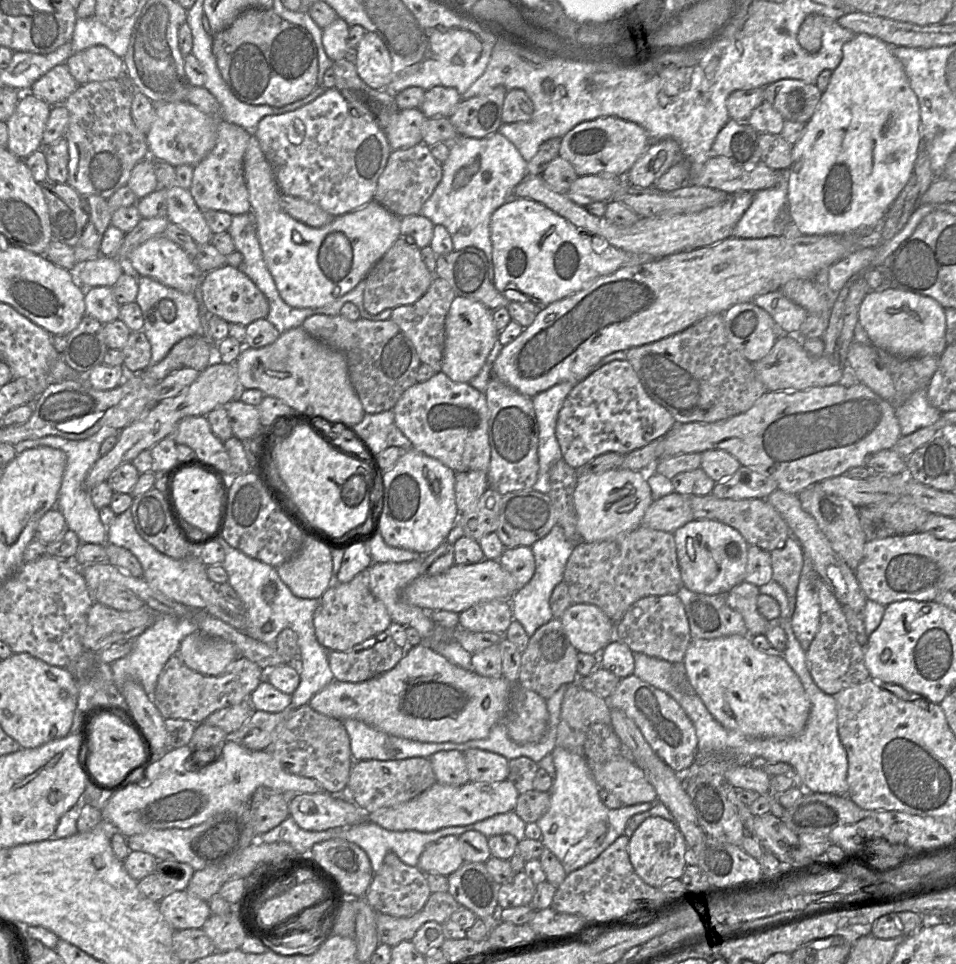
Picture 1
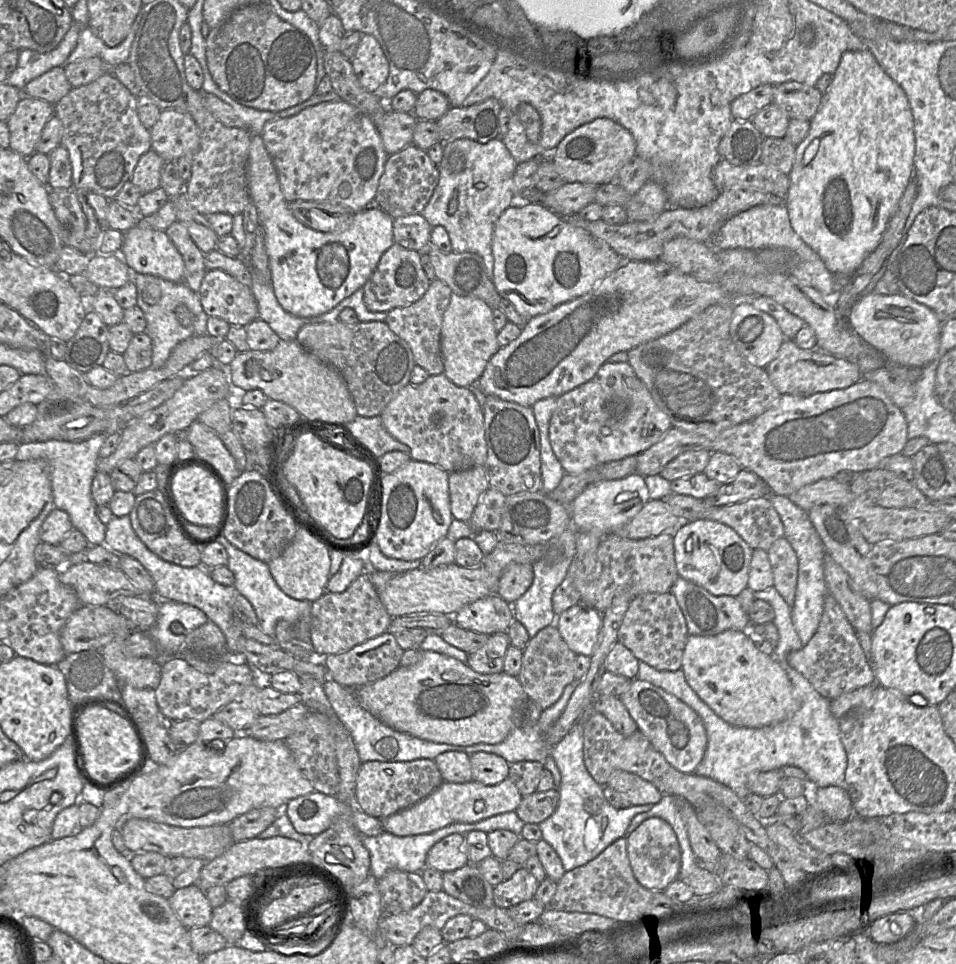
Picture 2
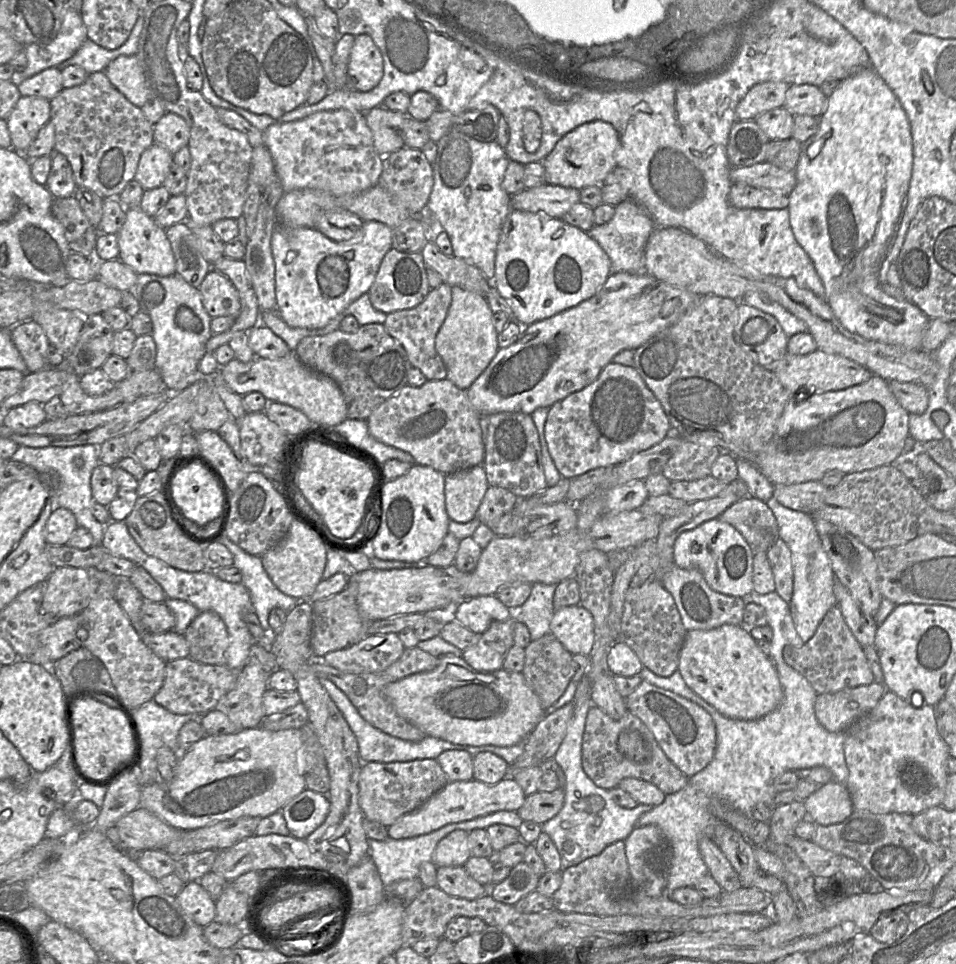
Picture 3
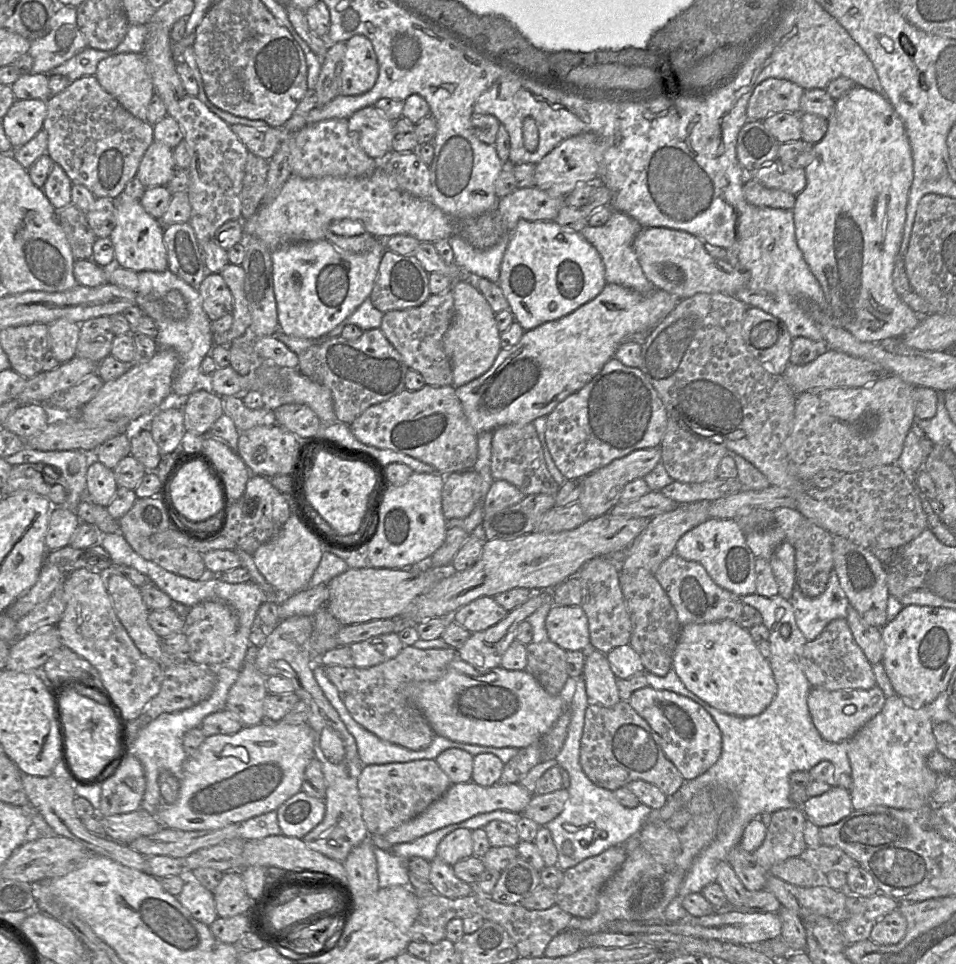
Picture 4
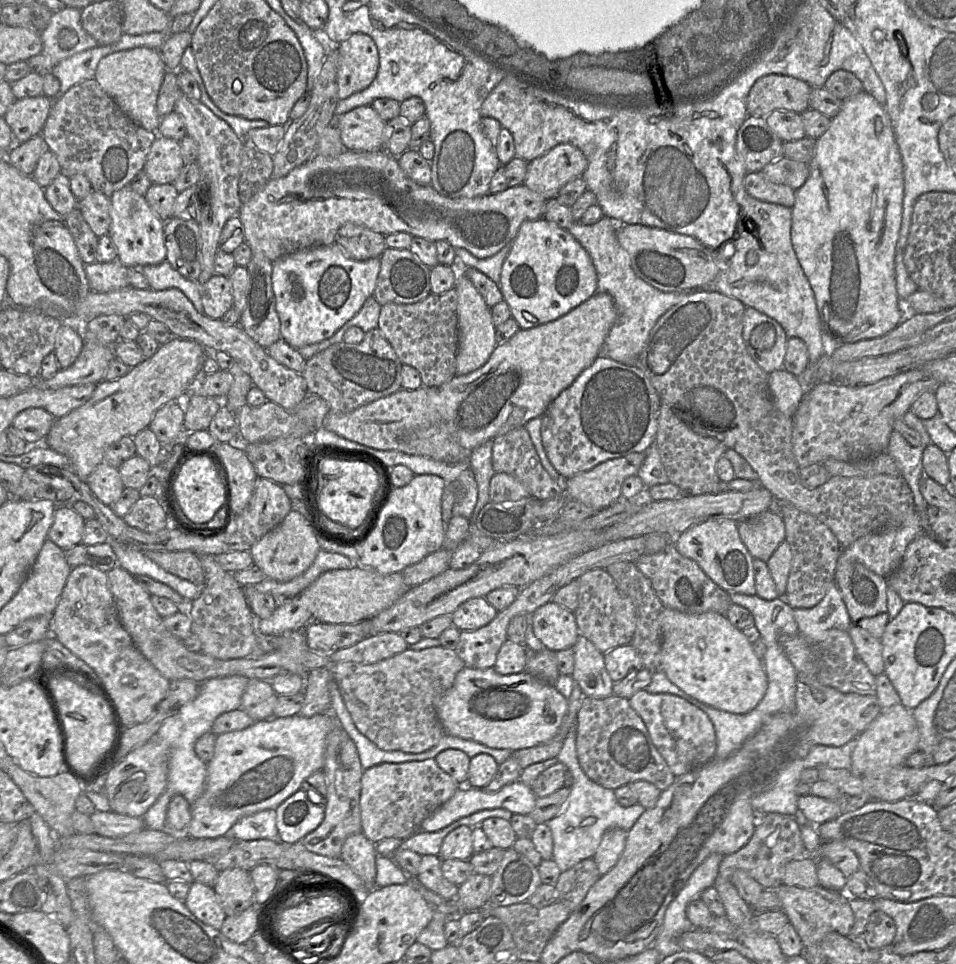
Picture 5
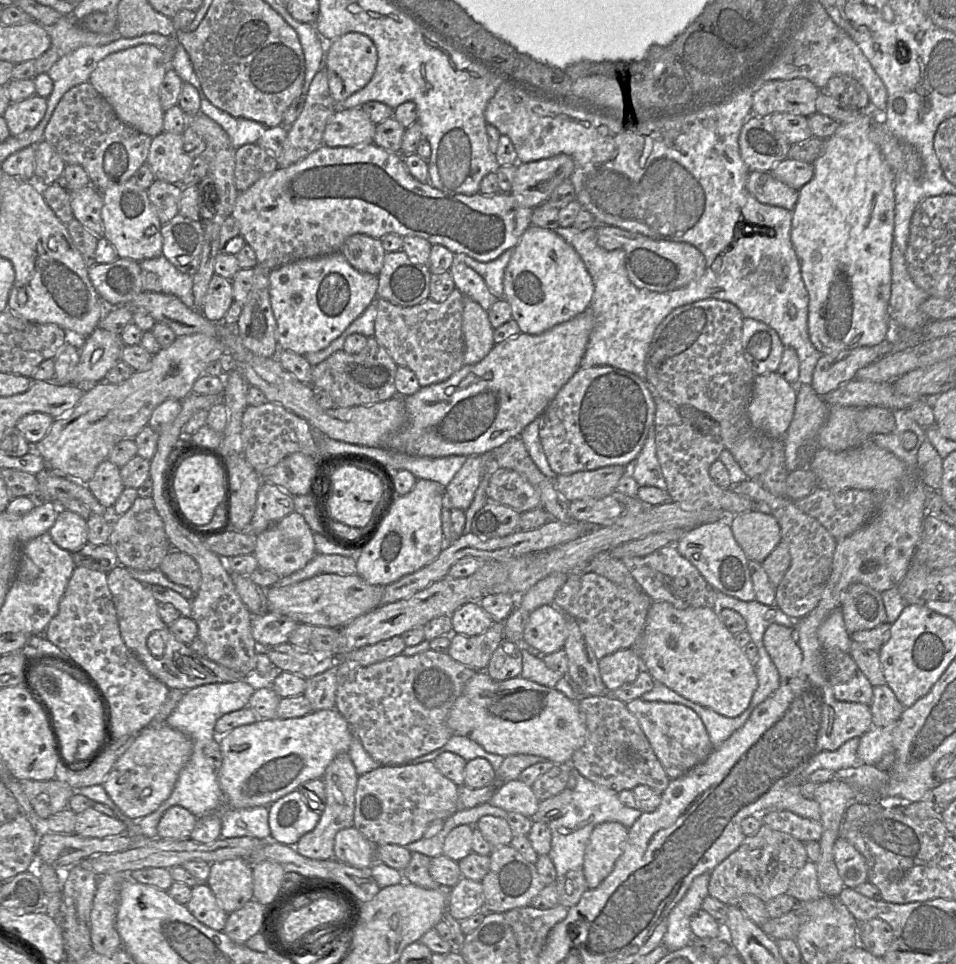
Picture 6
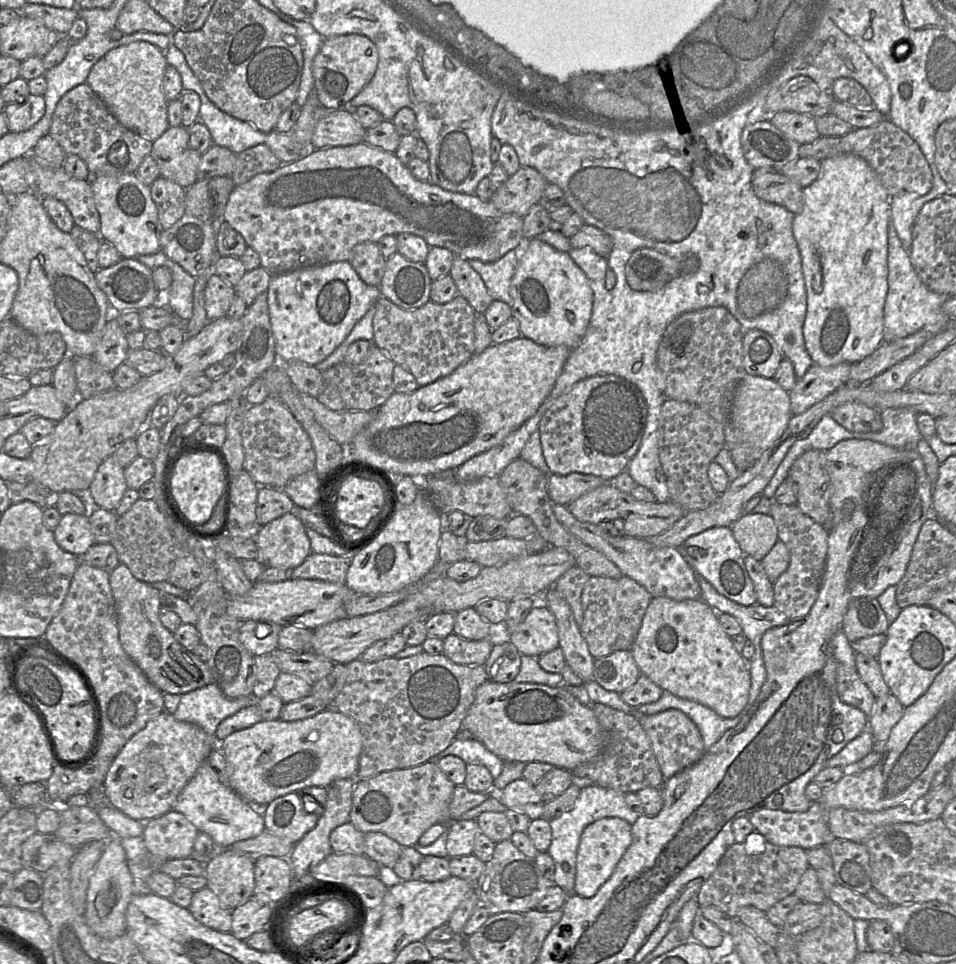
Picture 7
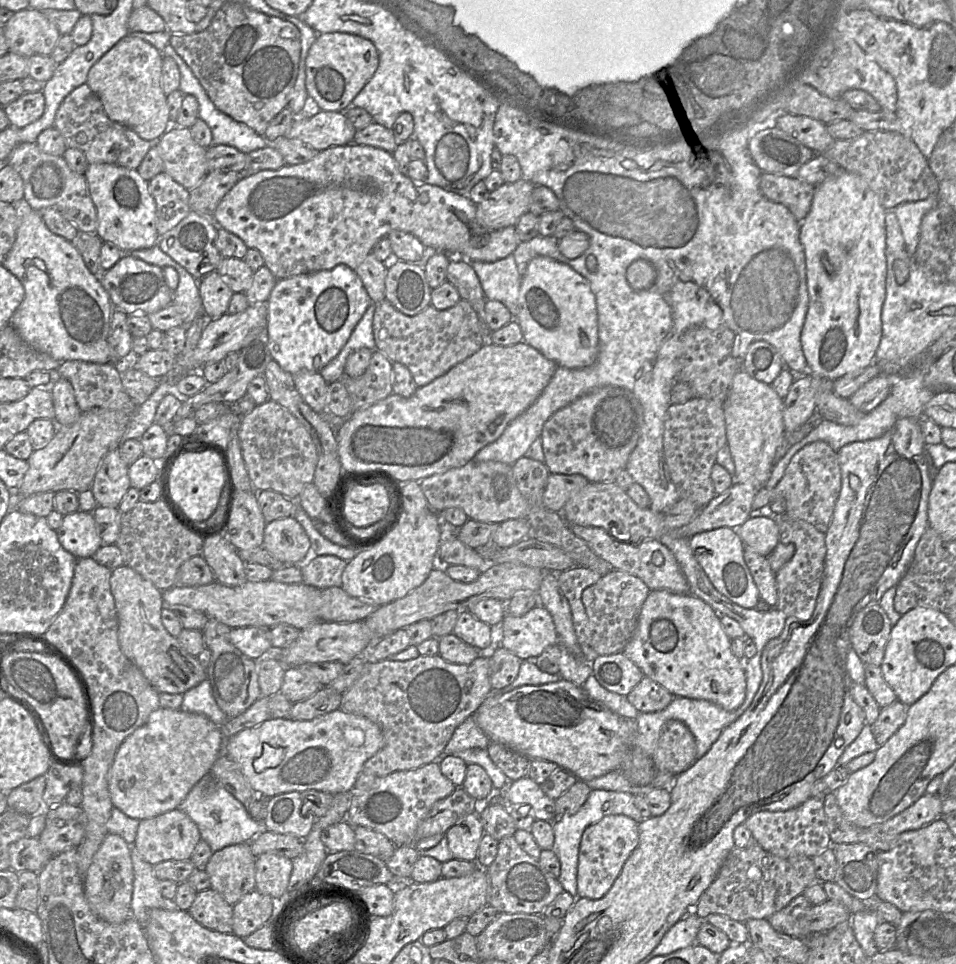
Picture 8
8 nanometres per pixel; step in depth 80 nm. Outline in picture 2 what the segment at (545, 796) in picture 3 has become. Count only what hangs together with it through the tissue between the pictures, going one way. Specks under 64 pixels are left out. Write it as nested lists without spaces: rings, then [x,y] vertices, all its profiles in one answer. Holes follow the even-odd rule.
[[[558,789],[536,791],[523,797],[515,812],[525,824],[540,824],[555,812],[559,798]]]

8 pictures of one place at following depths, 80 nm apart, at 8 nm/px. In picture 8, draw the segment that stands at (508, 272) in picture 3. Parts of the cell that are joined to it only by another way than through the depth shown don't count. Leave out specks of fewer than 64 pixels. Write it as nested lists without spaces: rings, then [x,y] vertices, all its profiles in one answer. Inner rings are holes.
[[[550,257],[533,258],[521,279],[517,321],[523,341],[557,366],[578,369],[592,365],[598,356],[598,313],[587,279],[567,264]]]

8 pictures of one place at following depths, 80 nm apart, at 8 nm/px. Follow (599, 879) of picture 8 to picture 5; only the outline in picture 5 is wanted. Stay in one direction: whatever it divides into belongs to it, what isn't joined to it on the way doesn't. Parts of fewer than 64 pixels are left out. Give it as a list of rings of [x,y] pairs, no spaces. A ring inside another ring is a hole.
[[[613,828],[605,832],[593,856],[600,876],[608,873],[617,863],[624,850],[628,831]]]

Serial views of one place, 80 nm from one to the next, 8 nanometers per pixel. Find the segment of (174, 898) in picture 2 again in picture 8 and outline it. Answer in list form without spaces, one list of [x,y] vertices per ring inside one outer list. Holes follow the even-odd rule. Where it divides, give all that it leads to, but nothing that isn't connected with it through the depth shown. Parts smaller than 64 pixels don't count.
[[[207,889],[197,892],[187,912],[197,923],[209,930],[233,934],[232,907],[219,893]]]

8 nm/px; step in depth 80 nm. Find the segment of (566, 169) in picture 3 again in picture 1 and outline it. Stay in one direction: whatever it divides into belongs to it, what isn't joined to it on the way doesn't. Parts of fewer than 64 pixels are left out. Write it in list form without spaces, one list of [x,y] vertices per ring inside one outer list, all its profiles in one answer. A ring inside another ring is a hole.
[[[614,116],[599,117],[583,121],[567,132],[561,139],[558,156],[571,163],[578,177],[597,174],[625,177],[650,143],[640,125]]]

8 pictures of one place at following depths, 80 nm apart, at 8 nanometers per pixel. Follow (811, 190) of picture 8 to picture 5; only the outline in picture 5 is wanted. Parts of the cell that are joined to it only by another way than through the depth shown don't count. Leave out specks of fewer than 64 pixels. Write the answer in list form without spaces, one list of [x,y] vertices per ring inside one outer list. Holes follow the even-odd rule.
[[[761,171],[747,172],[744,178],[746,192],[758,200],[792,208],[796,191],[784,184],[767,179]]]

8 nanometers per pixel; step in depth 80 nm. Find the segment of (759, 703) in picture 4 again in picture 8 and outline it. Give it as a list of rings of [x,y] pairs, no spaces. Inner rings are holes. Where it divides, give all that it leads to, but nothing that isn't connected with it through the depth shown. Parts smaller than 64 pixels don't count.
[[[650,590],[642,605],[634,635],[622,652],[642,670],[644,676],[666,688],[675,697],[708,700],[732,711],[745,700],[746,675],[744,661],[732,652],[730,639],[720,623],[720,614],[704,600],[690,593]]]

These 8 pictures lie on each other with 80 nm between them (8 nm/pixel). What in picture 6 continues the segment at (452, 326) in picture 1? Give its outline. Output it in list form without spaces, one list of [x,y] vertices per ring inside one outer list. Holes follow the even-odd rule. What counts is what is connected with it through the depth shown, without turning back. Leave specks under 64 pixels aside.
[[[464,296],[462,332],[465,342],[464,365],[478,363],[495,345],[494,328],[487,311],[467,296]]]

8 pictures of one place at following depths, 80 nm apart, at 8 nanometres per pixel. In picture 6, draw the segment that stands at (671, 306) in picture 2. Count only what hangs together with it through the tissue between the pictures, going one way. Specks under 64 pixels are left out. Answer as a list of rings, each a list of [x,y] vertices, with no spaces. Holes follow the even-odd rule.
[[[589,306],[585,311],[576,315],[572,319],[559,323],[552,328],[542,332],[541,334],[531,335],[520,332],[519,334],[495,344],[490,352],[478,363],[471,365],[463,365],[457,372],[452,374],[448,379],[440,383],[431,384],[421,387],[416,393],[404,397],[406,410],[406,422],[388,441],[388,449],[393,452],[400,452],[412,457],[440,458],[446,456],[473,456],[482,455],[491,450],[500,447],[510,438],[520,436],[522,430],[537,419],[553,400],[559,390],[574,376],[580,368],[581,359],[585,353],[590,333],[594,326],[594,317],[592,309]]]

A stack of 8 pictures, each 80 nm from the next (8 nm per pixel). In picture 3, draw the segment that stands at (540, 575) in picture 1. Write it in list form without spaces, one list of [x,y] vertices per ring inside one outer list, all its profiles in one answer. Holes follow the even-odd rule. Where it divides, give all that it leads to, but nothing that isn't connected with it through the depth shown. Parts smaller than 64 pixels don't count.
[[[532,584],[527,601],[517,610],[513,610],[517,620],[528,627],[532,641],[550,633],[550,623],[556,610],[553,604],[556,586]]]

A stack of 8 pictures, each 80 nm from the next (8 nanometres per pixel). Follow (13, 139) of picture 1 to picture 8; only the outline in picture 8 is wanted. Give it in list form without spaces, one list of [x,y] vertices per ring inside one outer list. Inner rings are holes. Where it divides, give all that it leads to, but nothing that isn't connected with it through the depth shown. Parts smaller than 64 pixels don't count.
[[[42,91],[22,94],[18,99],[4,106],[5,114],[12,127],[22,128],[38,120],[45,109]]]

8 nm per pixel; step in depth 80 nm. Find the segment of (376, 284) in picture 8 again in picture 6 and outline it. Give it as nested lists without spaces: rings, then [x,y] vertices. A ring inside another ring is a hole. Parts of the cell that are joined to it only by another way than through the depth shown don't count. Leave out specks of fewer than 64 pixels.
[[[354,234],[345,240],[339,253],[357,271],[378,276],[386,252],[380,239]]]

